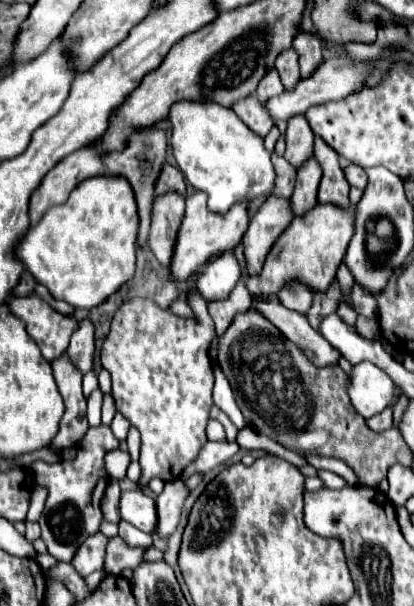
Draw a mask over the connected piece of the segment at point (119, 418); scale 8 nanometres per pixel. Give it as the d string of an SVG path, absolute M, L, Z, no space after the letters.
M116 412L116 416L114 416L114 420L112 420L112 430L114 430L114 434L116 434L116 438L118 440L126 440L126 434L128 434L128 428L130 428L130 424L128 424L128 420L120 414L120 412Z

